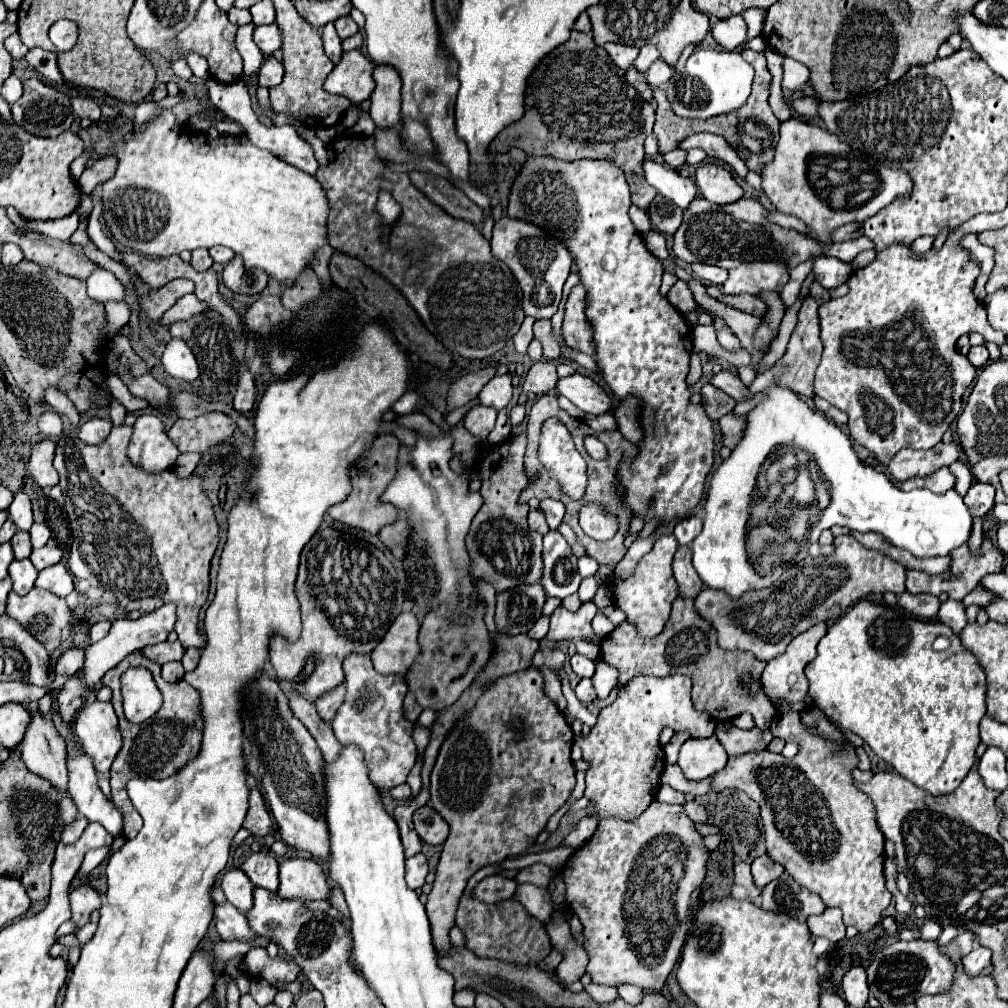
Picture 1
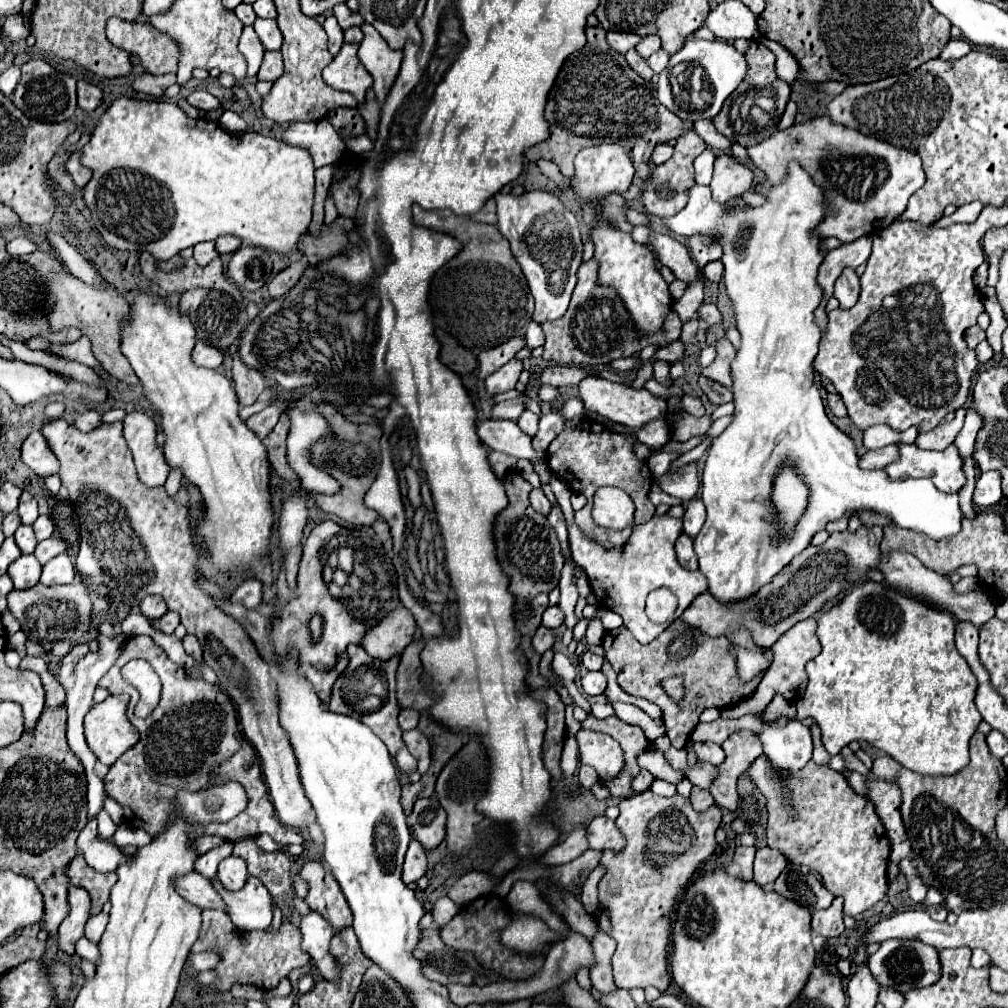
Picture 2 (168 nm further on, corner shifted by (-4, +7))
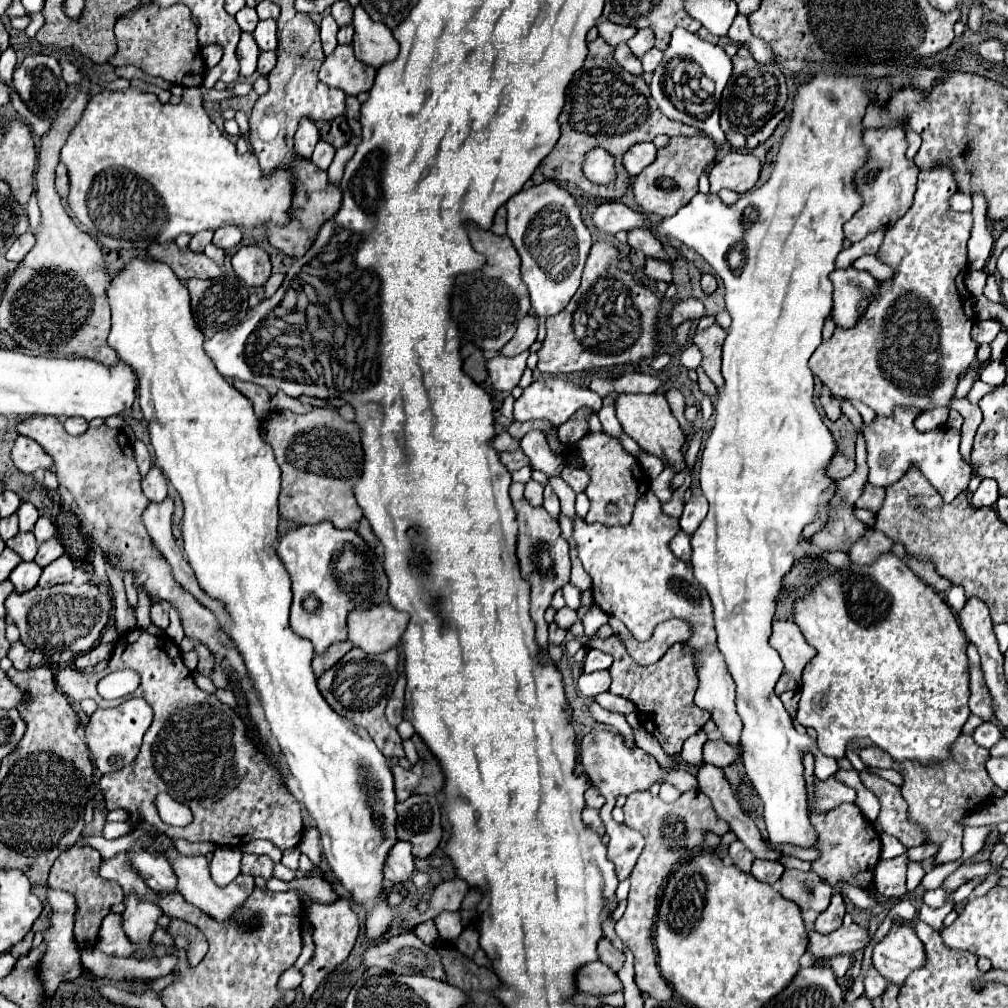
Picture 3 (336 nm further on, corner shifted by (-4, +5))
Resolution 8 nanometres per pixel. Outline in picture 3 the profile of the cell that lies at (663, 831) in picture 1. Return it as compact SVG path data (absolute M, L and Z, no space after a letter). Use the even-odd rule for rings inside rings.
M697 789L685 791L673 803L665 803L659 797L653 797L649 791L637 791L627 797L623 811L625 811L625 825L637 829L647 843L631 873L631 891L627 897L627 909L623 917L617 921L615 931L617 937L631 949L635 957L635 983L639 985L639 989L643 993L649 993L653 999L669 1001L673 997L673 989L661 977L661 971L657 967L657 953L653 947L653 931L651 931L657 917L657 891L667 883L669 873L675 871L675 867L691 853L691 849L703 843L705 831L725 835L731 831L731 827L713 811L709 797Z

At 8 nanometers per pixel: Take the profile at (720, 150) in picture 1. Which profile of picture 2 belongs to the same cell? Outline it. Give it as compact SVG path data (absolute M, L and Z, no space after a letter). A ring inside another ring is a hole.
M587 27L585 35L587 35L585 47L579 49L577 53L571 53L565 59L565 65L561 67L557 81L549 91L545 105L545 119L549 123L551 135L549 139L525 151L525 157L529 161L537 161L541 157L549 159L555 165L559 165L565 177L571 177L573 159L581 149L599 143L617 143L629 153L635 165L633 183L629 191L623 193L623 197L631 201L641 195L641 189L651 173L649 155L659 141L671 141L681 137L681 133L695 131L705 139L709 149L727 155L731 153L731 141L713 127L711 119L701 119L693 123L681 121L677 115L665 109L665 105L659 103L653 85L643 77L639 77L633 69L629 69L625 57L609 47L605 39L605 31L601 27Z

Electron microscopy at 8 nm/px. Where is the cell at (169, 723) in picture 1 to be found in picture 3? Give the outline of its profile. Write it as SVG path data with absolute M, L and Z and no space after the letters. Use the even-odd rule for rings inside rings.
M133 629L117 639L113 659L109 659L109 665L101 673L81 673L73 667L65 667L57 673L55 683L75 703L91 697L100 708L107 709L117 707L131 697L145 697L155 711L137 759L121 771L101 777L99 785L109 811L139 811L145 821L155 825L159 831L187 841L225 845L231 841L249 843L255 839L267 839L281 851L299 845L303 835L301 803L287 791L279 767L273 765L255 739L249 737L247 725L231 707L195 685L191 671L183 663L179 647L169 637L155 637L143 629ZM127 667L141 675L139 689L113 703L101 699L95 689L97 681L115 669ZM253 771L255 781L247 781L247 791L237 791L243 779ZM163 791L191 809L193 821L187 827L169 827L159 819L155 797Z

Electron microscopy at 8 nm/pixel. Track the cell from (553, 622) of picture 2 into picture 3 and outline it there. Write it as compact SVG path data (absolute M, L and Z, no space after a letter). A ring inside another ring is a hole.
M569 607L559 609L557 615L555 615L555 623L557 623L561 629L569 629L577 619L579 619L579 617L577 617L577 611L573 611L573 609L569 609Z

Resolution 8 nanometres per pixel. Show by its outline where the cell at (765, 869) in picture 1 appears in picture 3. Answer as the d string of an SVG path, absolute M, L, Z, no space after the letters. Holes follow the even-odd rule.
M755 859L753 861L753 869L751 869L751 875L763 883L769 883L769 885L775 885L781 875L783 875L785 867L777 861L765 861L765 859Z

